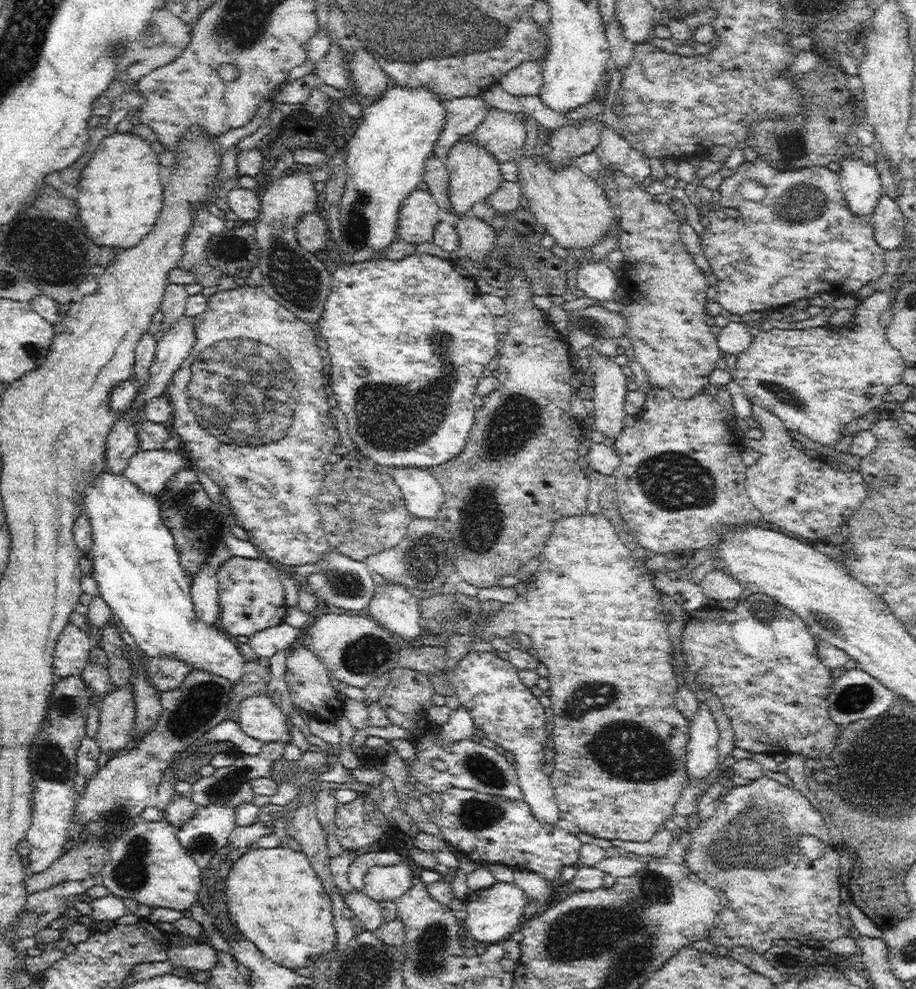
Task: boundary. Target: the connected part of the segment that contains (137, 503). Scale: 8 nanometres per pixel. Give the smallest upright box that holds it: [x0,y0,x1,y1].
[83,472,246,684]

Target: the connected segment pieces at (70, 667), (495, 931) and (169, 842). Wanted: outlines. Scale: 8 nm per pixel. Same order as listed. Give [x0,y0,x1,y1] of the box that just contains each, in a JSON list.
[[53,623,95,678],[461,881,528,945],[100,818,202,911]]

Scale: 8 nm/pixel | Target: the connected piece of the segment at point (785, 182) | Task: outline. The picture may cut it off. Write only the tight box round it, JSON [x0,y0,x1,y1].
[700,158,886,314]

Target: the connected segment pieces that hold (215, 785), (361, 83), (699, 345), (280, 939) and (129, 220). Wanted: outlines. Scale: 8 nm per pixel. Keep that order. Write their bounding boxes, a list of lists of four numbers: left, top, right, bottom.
[[191,741,289,808],[350,48,389,101],[613,169,723,398],[224,845,337,969],[75,129,164,249]]

